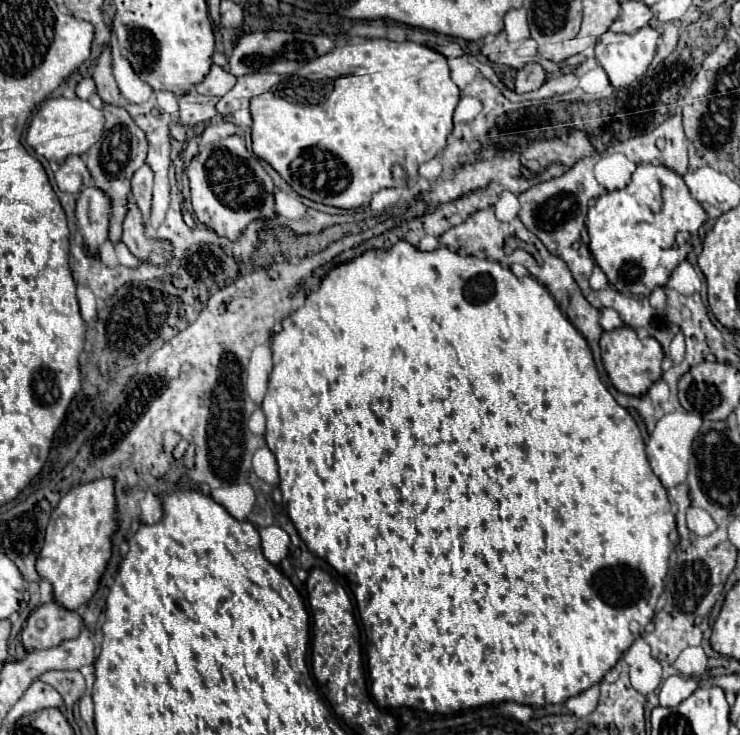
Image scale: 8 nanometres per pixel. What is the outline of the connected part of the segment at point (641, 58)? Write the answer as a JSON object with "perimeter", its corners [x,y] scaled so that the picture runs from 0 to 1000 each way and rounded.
{"perimeter":[[[870,35],[857,46],[819,44],[811,49],[811,54],[805,60],[805,79],[814,87],[814,93],[819,95],[830,120],[847,120],[851,112],[857,112],[862,103],[868,103],[876,95],[876,90],[886,73],[886,54],[889,54],[889,44],[878,35]]]}

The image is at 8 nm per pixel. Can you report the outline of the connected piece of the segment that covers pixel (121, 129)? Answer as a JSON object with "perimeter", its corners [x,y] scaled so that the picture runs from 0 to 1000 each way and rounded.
{"perimeter":[[[141,139],[138,141],[138,155],[143,161],[141,182],[138,182],[138,190],[130,193],[116,207],[116,226],[119,226],[119,231],[127,242],[127,250],[151,269],[149,327],[159,329],[162,321],[165,321],[165,299],[168,299],[168,291],[170,291],[170,275],[173,275],[173,264],[176,264],[176,245],[178,245],[181,234],[195,223],[200,196],[197,196],[195,180],[184,171],[184,166],[170,152],[170,147]]]}

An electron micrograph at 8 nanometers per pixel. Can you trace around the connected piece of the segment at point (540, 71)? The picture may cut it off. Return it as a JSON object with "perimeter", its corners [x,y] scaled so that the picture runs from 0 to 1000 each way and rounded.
{"perimeter":[[[714,84],[711,90],[705,90],[697,101],[697,125],[708,128],[708,125],[719,125],[724,120],[730,120],[738,109],[738,98],[727,84]]]}

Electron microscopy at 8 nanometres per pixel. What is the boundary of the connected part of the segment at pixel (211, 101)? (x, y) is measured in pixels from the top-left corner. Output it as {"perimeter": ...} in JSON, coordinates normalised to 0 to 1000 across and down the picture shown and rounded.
{"perimeter":[[[254,125],[249,131],[243,131],[243,166],[251,171],[265,171],[270,166],[278,166],[284,161],[289,161],[292,152],[292,139],[297,133],[292,131],[273,131],[268,125]]]}

